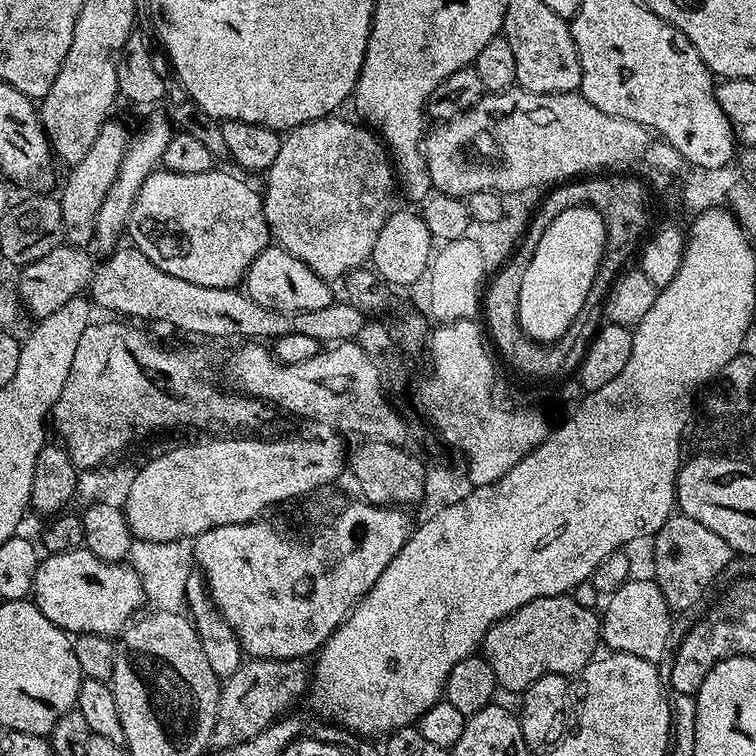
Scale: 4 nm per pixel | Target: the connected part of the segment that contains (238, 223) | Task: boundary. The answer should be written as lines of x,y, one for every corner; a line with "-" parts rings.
154,170
138,190
126,232
158,270
194,282
194,286
215,288
236,288
254,258
270,244
261,193
219,170
206,174

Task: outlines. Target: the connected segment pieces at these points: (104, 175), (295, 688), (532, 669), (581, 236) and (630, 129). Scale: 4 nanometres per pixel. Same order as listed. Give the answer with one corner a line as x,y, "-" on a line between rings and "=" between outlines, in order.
109,122
102,126
98,138
94,138
94,146
86,153
86,158
78,162
71,169
64,189
58,192
58,199
62,206
62,226
64,239
71,247
87,249
92,243
94,226
98,218
98,210
102,210
102,198
110,190
114,178
118,178
118,166
128,149
130,131
124,124
=
268,659
243,661
221,685
218,718
215,719
211,747
215,751
232,748
264,732
266,726
282,716
310,684
310,670
303,659
=
571,595
539,596
526,602
526,606
522,606
517,612
511,612
506,618
499,620
484,635
482,655
490,662
490,670
494,670
497,685
506,691
520,694
548,672
569,678
579,674
597,655
596,644
598,648
601,643
600,621
601,617
593,609
582,606
=
591,206
562,210
562,214
546,226
546,234
538,238
538,246
522,277
518,295
518,318
530,339
550,345
566,333
598,274
607,236
602,214
=
513,86
507,88
505,92
493,92
481,96
480,101
470,110
466,110
461,116
455,116
453,120
445,120
427,129
422,141
424,150
424,161
430,174
430,182
436,192
444,192
448,196
458,196
467,198
473,196
478,190
490,190
501,194
508,192
524,192
527,188
540,188
543,184
556,186
561,182
571,181
573,178
583,177
585,174
596,174
601,170
612,170
615,164
628,164
631,160
639,161
644,153
648,151
650,143
650,133
647,128
643,128
638,122
630,122
626,118
618,118
610,114
602,114
598,106
581,96
579,91
575,92
551,92
550,94
538,94
537,92
527,92
524,88

